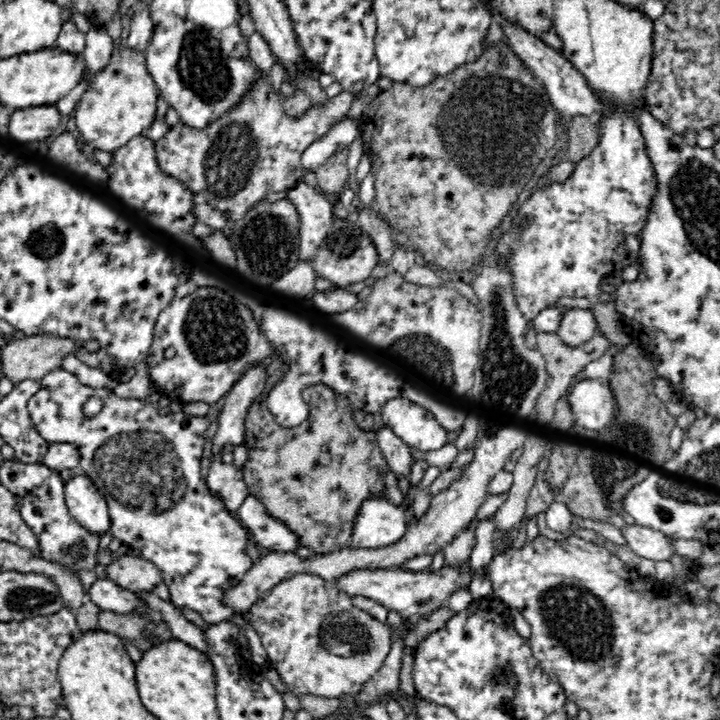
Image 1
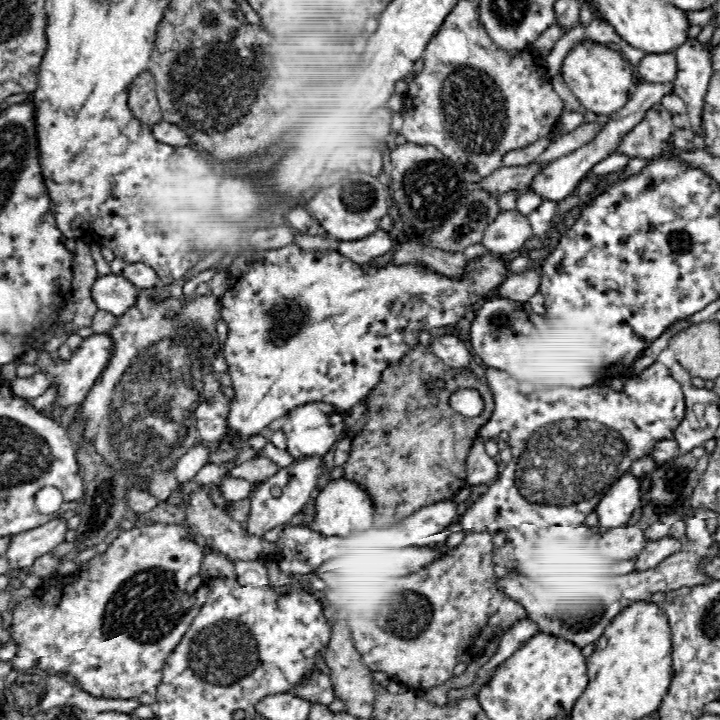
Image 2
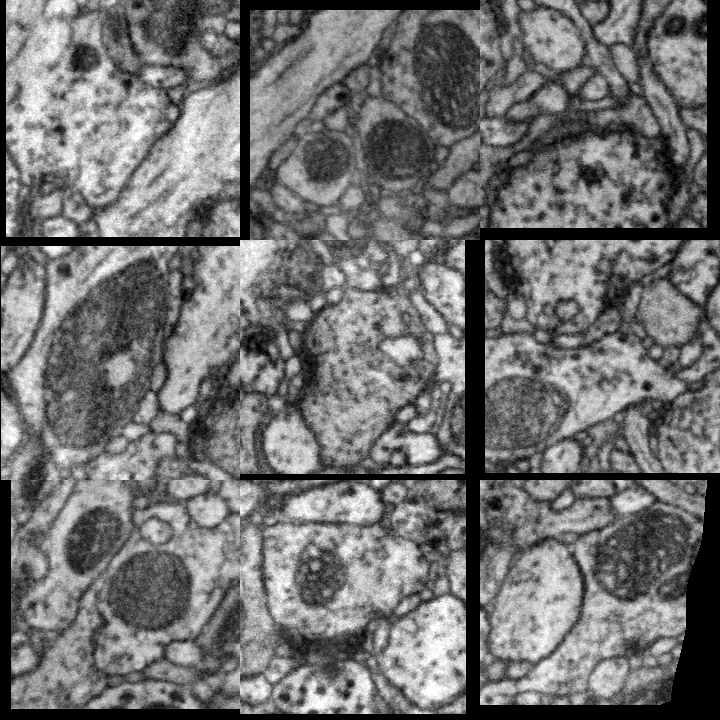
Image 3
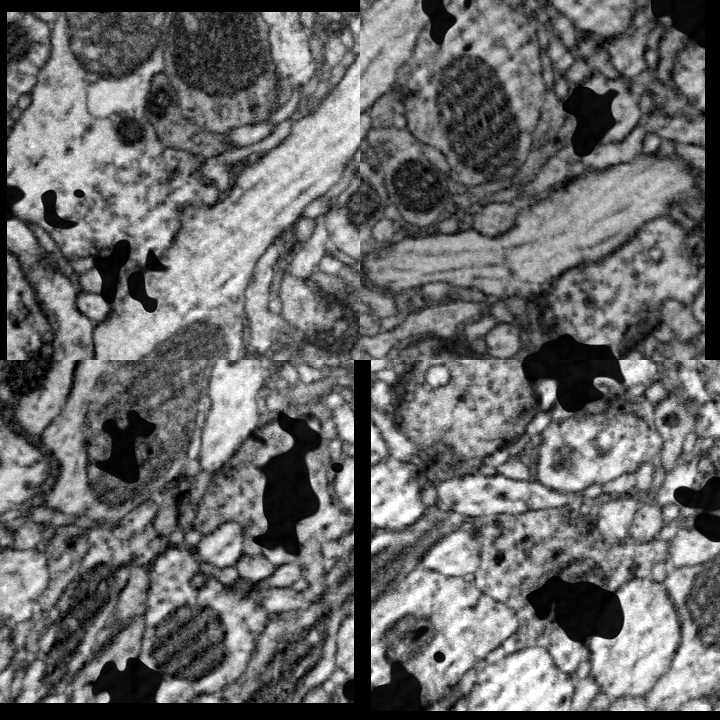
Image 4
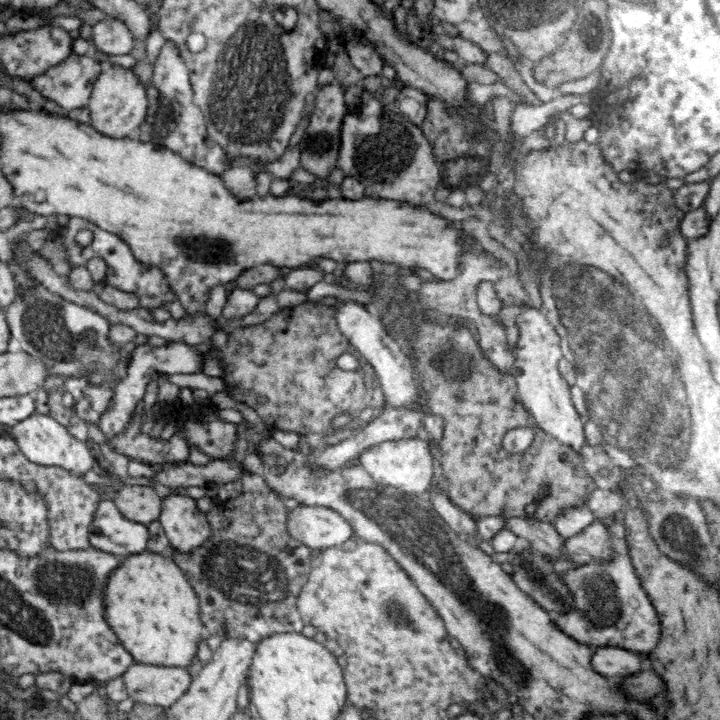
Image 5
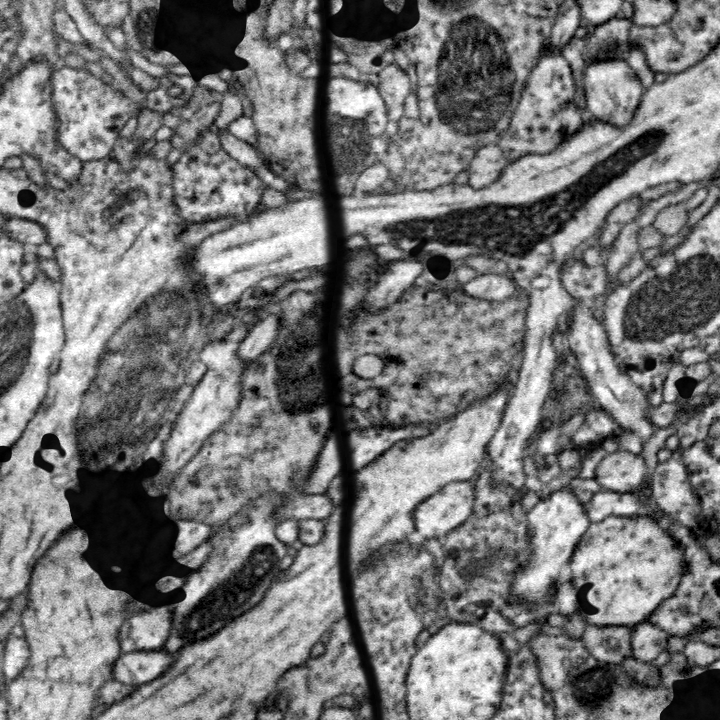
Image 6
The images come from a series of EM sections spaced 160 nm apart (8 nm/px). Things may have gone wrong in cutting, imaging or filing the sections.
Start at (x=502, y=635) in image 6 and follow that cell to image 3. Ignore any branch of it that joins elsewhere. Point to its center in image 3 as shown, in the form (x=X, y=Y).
(x=456, y=510)

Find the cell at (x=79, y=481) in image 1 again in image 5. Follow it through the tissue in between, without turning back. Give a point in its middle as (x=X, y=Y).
(x=185, y=528)

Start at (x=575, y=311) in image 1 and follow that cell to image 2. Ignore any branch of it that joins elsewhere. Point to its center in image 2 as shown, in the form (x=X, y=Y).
(x=114, y=294)

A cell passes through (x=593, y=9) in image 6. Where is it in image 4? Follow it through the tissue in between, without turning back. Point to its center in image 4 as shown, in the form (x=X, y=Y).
(x=628, y=56)

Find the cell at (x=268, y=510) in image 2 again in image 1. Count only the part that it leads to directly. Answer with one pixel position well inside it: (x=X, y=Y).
(x=398, y=458)

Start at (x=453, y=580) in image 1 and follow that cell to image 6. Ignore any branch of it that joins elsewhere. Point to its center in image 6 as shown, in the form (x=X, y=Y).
(x=447, y=510)

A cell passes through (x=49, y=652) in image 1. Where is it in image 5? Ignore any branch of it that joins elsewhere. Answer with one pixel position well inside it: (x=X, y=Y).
(x=43, y=613)

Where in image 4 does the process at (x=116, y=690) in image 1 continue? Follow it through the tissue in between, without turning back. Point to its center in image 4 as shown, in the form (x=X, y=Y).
(x=636, y=635)

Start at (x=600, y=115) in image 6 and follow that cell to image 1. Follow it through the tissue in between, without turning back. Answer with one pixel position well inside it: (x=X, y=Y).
(x=121, y=102)

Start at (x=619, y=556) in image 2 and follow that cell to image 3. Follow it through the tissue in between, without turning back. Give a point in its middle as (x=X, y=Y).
(x=547, y=486)

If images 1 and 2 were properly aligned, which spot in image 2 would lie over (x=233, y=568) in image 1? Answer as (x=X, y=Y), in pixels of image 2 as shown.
(x=504, y=548)

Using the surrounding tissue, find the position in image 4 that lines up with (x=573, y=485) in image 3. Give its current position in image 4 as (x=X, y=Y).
(x=660, y=532)

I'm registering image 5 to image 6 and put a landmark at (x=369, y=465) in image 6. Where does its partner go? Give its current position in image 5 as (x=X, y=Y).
(x=372, y=479)

